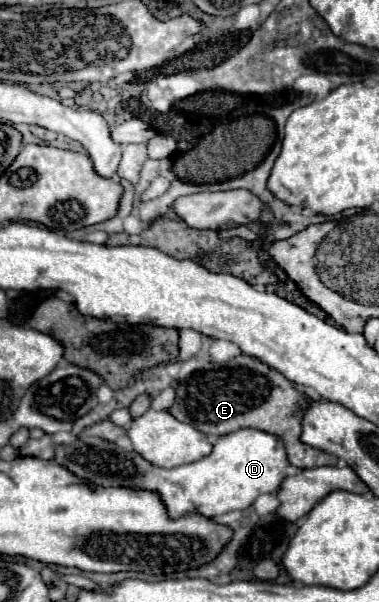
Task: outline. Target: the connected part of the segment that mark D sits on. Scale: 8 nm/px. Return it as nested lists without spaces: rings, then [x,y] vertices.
[[[244,428],[242,432],[232,432],[230,436],[220,436],[212,452],[198,462],[190,462],[178,468],[156,468],[136,452],[122,450],[114,442],[100,440],[96,444],[86,444],[76,438],[72,444],[56,444],[54,460],[70,470],[74,476],[94,486],[124,486],[132,490],[150,490],[160,496],[166,512],[172,520],[202,514],[204,518],[216,518],[232,510],[246,510],[254,504],[260,494],[270,494],[282,484],[286,464],[286,452],[274,436]]]

